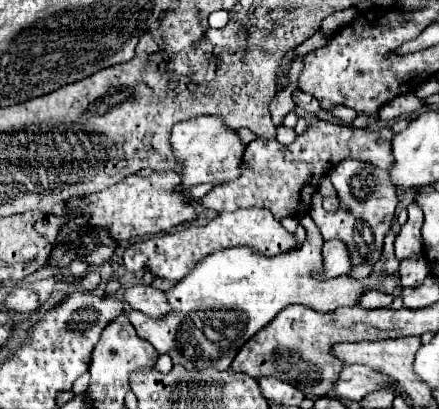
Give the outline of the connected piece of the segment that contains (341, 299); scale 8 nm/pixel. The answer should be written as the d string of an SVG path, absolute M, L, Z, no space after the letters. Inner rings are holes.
M308 214L300 220L308 236L298 250L278 256L262 256L254 248L238 246L218 250L204 258L186 278L166 292L172 306L168 316L152 320L142 312L128 312L136 334L142 340L148 340L160 354L170 354L172 362L182 364L184 368L202 370L204 364L210 364L216 370L228 370L238 350L290 304L302 304L326 314L342 306L358 304L360 296L364 294L364 286L384 294L398 288L398 272L372 272L364 280L352 280L350 276L316 280L314 274L322 272L324 238Z

